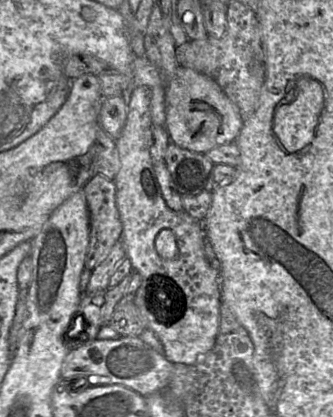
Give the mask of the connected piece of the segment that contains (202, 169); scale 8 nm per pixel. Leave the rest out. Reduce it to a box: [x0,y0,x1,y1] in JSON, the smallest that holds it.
[165,142,213,196]

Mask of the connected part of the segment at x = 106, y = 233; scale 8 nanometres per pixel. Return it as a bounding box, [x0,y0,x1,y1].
[82,174,122,271]

